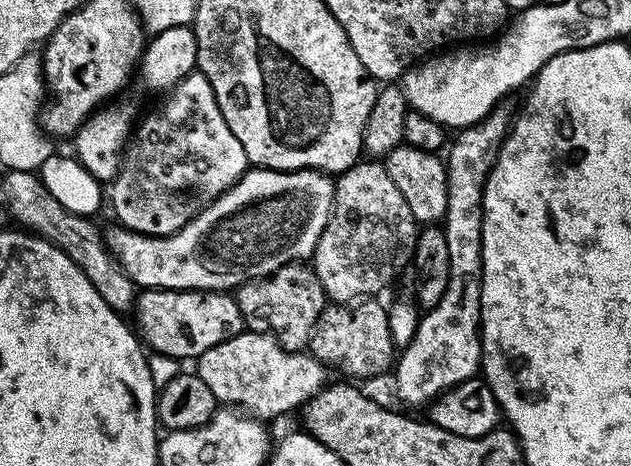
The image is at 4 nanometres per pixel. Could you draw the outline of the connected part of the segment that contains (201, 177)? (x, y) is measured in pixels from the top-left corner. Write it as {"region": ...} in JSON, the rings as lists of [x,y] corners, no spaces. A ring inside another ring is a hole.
{"region":[[[200,72],[185,77],[166,98],[169,99],[161,107],[144,115],[141,127],[139,122],[135,137],[124,151],[117,177],[111,183],[113,210],[121,221],[118,223],[136,234],[164,236],[182,230],[200,210],[234,186],[250,165],[243,152],[243,144],[235,140],[235,132],[227,128],[227,120],[223,120],[223,112],[219,112],[211,84]]]}

